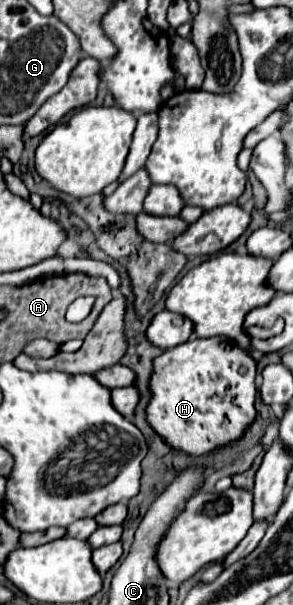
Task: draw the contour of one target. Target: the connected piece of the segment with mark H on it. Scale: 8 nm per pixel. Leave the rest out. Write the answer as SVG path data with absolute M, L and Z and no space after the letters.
M222 337L210 339L190 339L174 349L168 349L154 361L154 373L150 379L152 399L148 405L148 419L154 431L170 443L192 455L204 455L228 441L236 441L244 435L244 429L254 421L256 409L256 361L250 357L250 351L240 349L236 343Z

